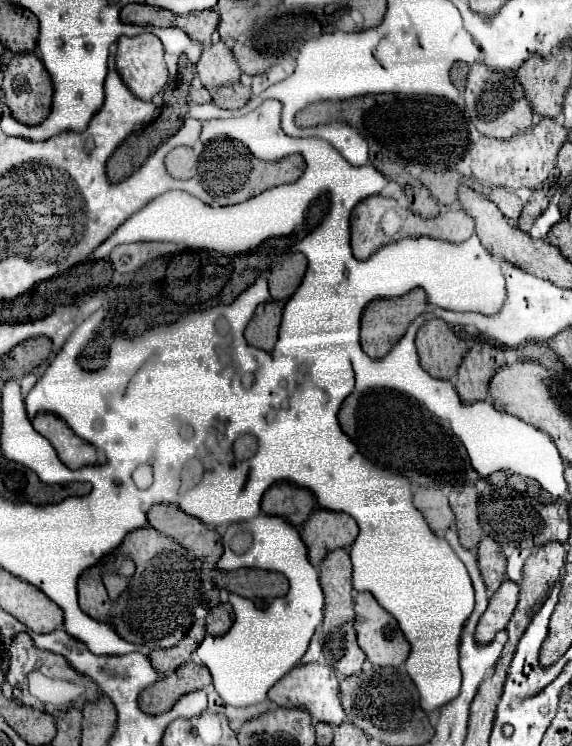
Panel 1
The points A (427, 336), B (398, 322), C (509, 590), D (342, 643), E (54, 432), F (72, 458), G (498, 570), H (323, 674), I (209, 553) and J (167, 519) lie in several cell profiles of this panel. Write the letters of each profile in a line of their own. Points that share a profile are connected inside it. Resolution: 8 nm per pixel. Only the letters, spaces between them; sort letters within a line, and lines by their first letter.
A
B
C
D
E F
G
H
I J

